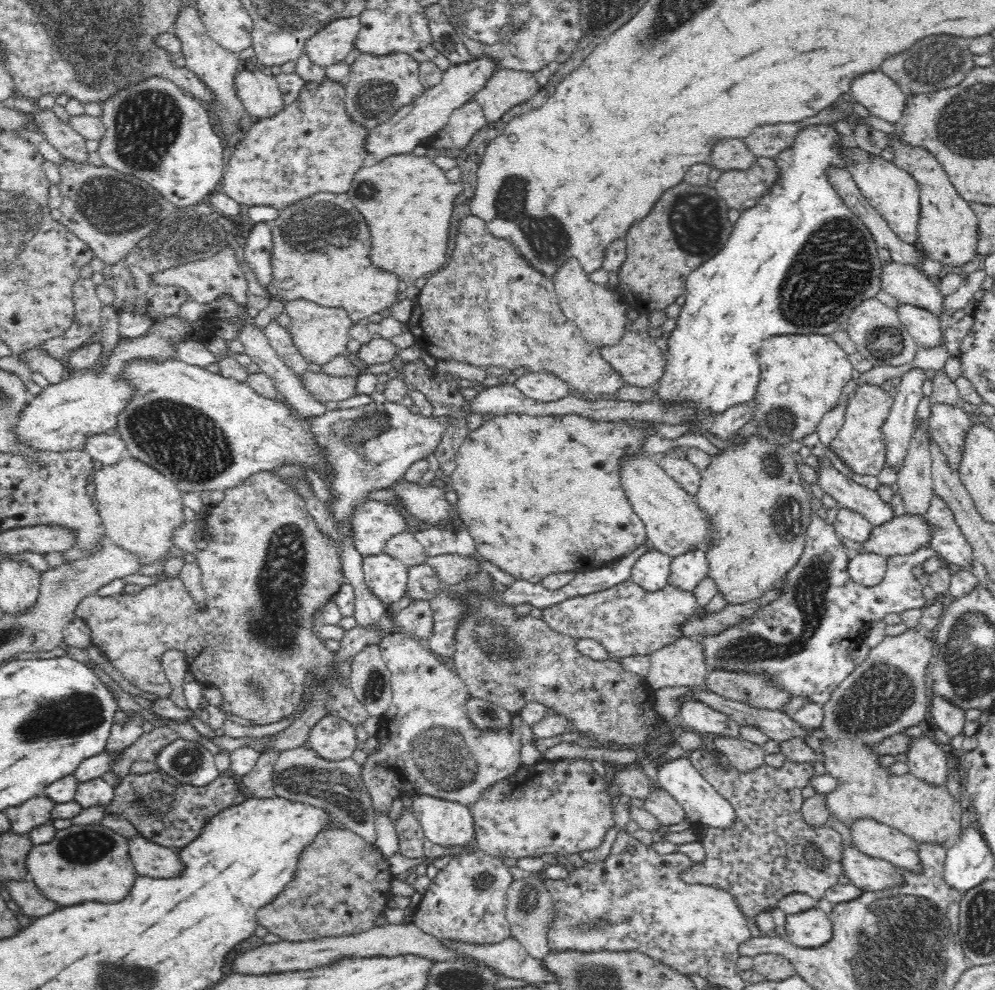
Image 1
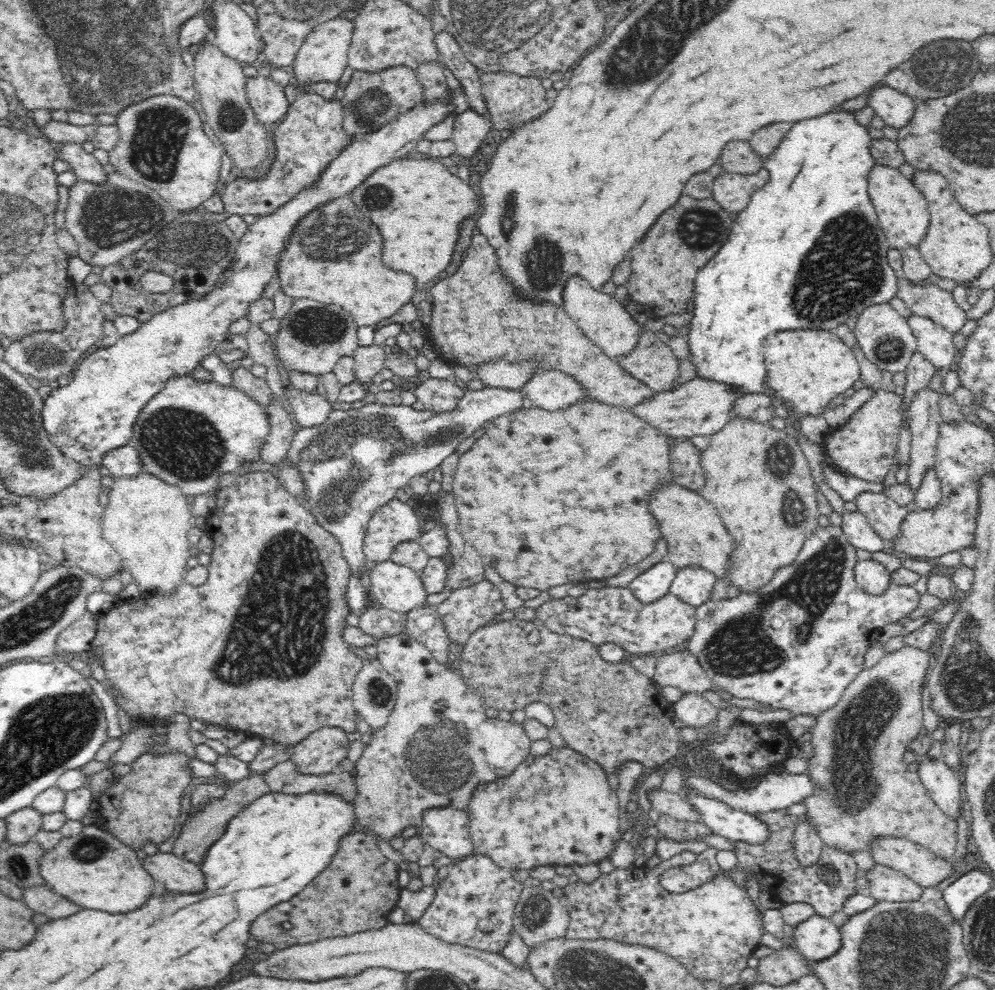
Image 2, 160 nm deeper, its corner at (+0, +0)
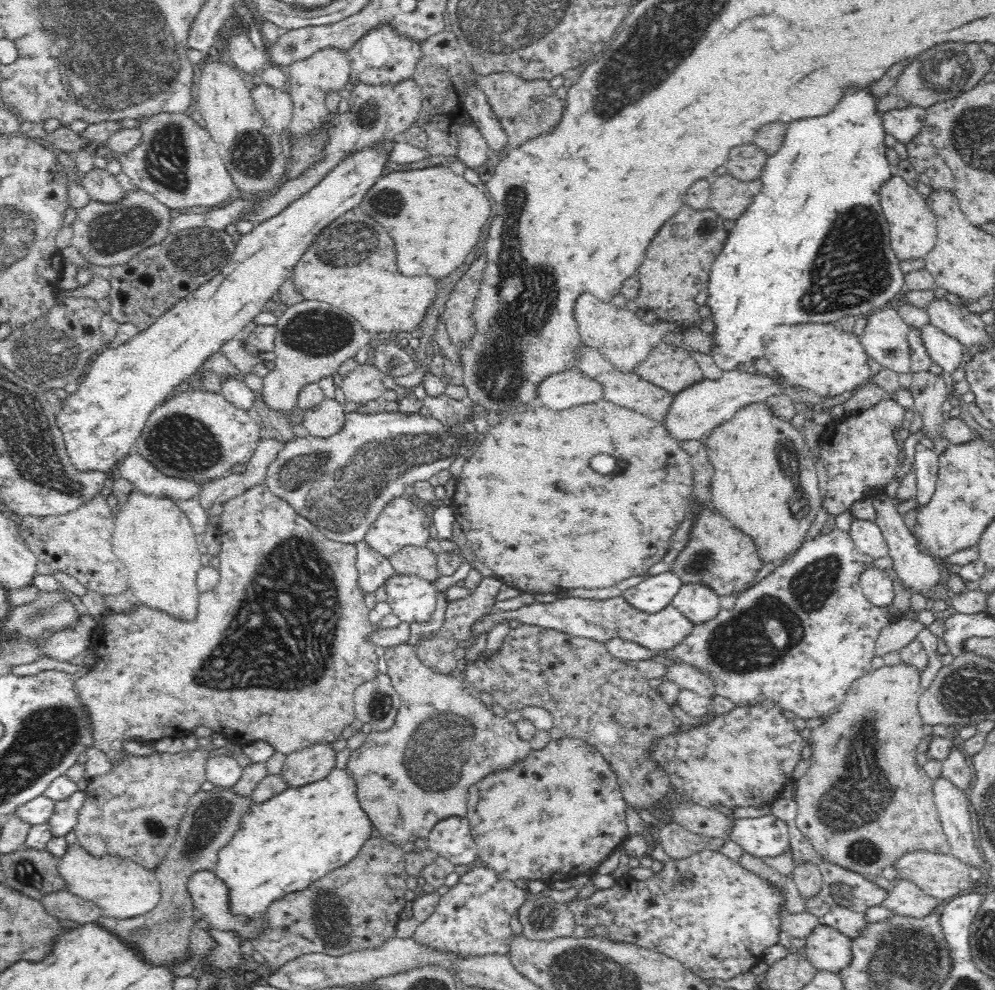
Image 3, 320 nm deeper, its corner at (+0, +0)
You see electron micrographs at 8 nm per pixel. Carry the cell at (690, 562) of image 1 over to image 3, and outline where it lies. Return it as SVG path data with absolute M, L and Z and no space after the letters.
M685 584L672 599L674 605L694 625L712 620L722 610L720 597L703 584Z

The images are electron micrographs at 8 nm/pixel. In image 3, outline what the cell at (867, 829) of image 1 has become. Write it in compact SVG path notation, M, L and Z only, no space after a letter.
M912 852L912 854L900 857L896 869L903 876L906 876L906 879L916 884L924 893L935 899L944 900L944 904L952 902L954 897L965 895L964 889L975 885L971 880L970 868L952 854Z

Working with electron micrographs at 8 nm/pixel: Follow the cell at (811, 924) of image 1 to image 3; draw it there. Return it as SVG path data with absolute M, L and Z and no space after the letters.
M818 926L806 939L804 949L818 971L839 974L852 962L851 940L830 926Z

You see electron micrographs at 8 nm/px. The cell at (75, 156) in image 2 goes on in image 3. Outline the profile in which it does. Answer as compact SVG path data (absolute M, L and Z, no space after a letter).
M93 168L90 174L84 174L80 183L92 201L104 204L121 204L127 192L118 180L107 170Z

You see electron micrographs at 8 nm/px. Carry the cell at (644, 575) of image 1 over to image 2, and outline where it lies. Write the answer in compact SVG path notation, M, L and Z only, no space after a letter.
M664 560L639 574L627 587L642 604L652 604L669 593L678 571L670 561Z

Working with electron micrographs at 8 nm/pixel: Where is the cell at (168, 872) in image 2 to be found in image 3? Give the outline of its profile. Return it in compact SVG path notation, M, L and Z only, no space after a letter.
M204 870L192 875L190 882L188 882L188 892L192 895L192 901L194 901L199 918L208 923L210 931L216 930L217 932L236 934L240 940L249 941L252 944L260 934L266 932L266 924L270 924L266 911L254 919L245 915L234 915L230 906L230 889L226 883L220 881L214 871Z

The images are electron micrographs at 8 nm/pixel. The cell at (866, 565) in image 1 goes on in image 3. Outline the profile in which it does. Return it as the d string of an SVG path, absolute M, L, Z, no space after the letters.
M869 565L869 568L861 572L859 576L861 591L864 596L880 608L889 607L894 600L894 585L892 577L884 570Z

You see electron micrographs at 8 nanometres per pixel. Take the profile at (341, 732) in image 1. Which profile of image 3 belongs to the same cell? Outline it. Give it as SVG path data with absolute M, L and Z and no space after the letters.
M320 743L302 748L286 755L280 777L290 789L322 780L336 766L336 751L329 743Z

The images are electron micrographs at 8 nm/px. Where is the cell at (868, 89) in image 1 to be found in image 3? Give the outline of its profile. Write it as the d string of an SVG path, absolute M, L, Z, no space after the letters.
M908 107L904 110L890 110L882 114L885 132L905 146L924 126L928 111L921 107Z

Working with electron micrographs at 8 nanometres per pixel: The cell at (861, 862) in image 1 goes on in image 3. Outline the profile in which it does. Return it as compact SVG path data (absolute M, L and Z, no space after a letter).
M908 879L898 881L883 903L883 907L893 912L894 916L917 920L930 916L939 905L940 900L924 893Z

